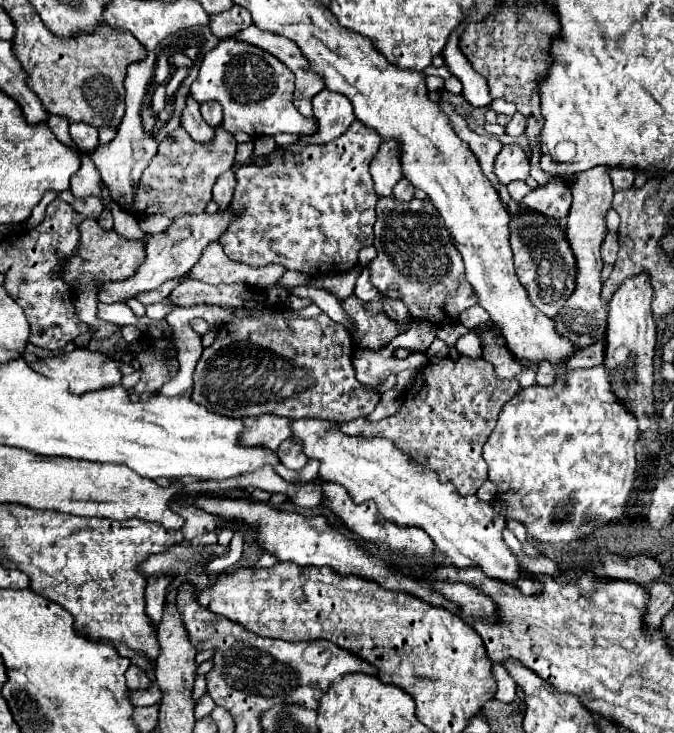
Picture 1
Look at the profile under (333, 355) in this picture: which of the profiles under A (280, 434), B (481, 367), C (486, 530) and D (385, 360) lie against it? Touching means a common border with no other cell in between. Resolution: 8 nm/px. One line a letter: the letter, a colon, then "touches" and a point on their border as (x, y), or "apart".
A: touches (270, 413)
B: touches (352, 419)
C: touches (316, 418)
D: touches (354, 370)

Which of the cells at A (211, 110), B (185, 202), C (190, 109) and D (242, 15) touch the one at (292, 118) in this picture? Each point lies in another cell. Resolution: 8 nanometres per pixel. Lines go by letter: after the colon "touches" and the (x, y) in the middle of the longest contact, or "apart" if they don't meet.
A: touches (219, 104)
B: touches (228, 131)
C: touches (193, 98)
D: touches (226, 38)

